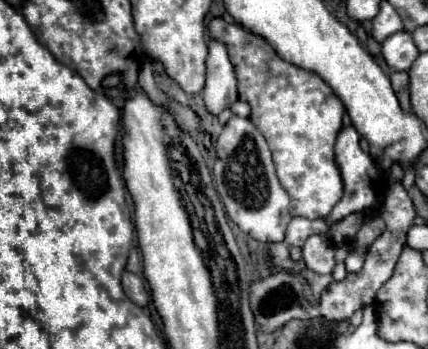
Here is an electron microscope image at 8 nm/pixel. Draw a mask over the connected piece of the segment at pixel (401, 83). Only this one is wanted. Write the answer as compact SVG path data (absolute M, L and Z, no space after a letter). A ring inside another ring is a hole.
M393 72L391 74L391 84L393 90L401 102L401 108L405 112L411 112L411 104L409 104L409 74L407 72Z

